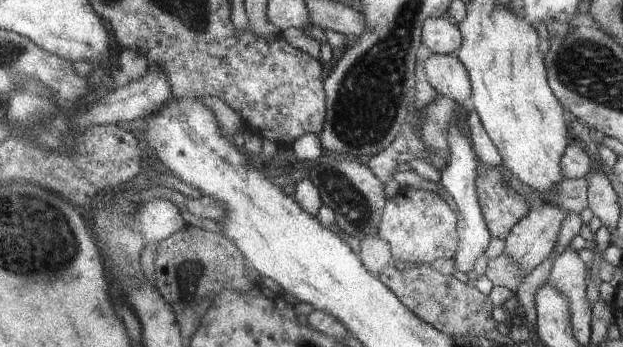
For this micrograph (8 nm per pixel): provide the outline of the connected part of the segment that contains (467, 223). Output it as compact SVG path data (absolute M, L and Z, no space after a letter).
M458 125L451 128L449 134L450 148L452 151L452 158L447 168L441 172L442 180L439 182L457 205L458 214L458 236L459 247L456 256L454 267L457 271L469 274L475 268L477 260L485 255L489 242L491 242L490 230L484 220L481 206L478 202L478 190L476 188L478 180L478 169L480 168L478 158L475 155L475 150L472 148L470 137L467 137Z

